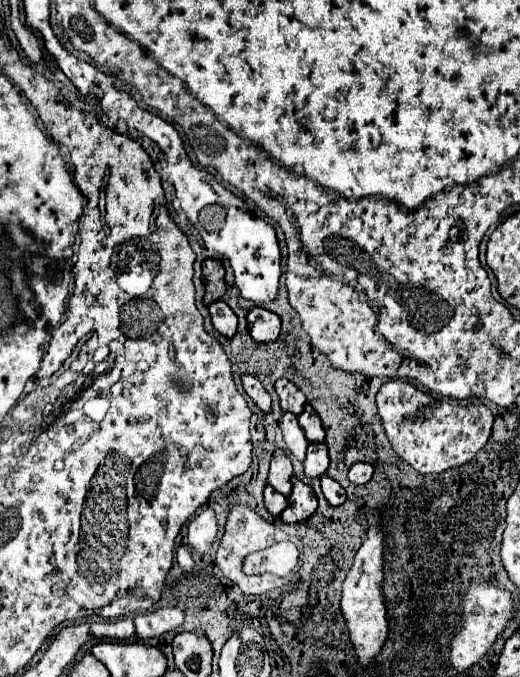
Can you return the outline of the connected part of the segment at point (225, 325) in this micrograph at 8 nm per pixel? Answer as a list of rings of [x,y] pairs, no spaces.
[[[215,301],[211,307],[209,307],[209,313],[211,313],[211,319],[213,319],[213,327],[225,335],[225,337],[233,337],[235,331],[237,331],[237,315],[231,311],[231,307],[225,303],[225,301]]]

